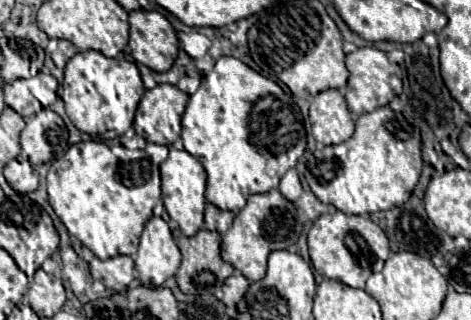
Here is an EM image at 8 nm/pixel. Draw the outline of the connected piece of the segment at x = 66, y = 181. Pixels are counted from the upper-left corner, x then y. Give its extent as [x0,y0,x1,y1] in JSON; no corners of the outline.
[47,140,161,260]

